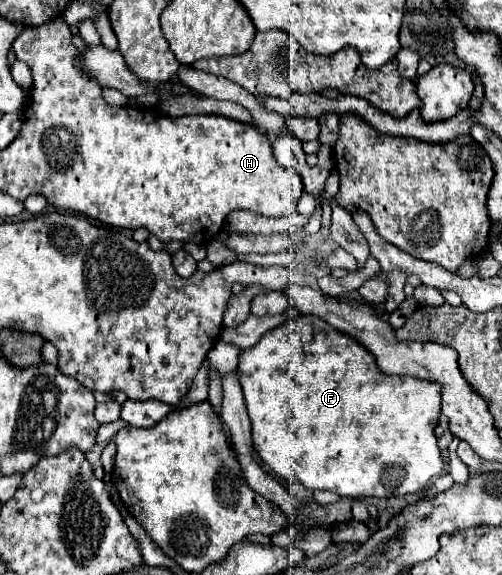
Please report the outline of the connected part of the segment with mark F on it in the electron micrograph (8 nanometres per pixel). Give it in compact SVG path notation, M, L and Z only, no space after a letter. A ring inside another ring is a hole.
M301 315L299 319L291 319L283 323L281 327L265 333L257 345L241 351L237 373L239 373L239 381L243 387L243 399L247 405L247 413L251 419L253 449L257 451L257 455L263 459L263 463L269 469L273 469L285 479L291 479L291 481L297 479L303 487L311 491L317 491L317 489L335 491L341 497L359 497L359 495L401 497L409 493L421 493L423 489L427 489L431 479L443 473L445 463L443 463L441 449L439 449L437 435L435 435L435 427L441 415L441 385L435 381L423 381L423 379L413 379L413 377L403 377L403 375L385 375L377 367L375 357L361 343L357 343L357 339L335 331L317 315Z

